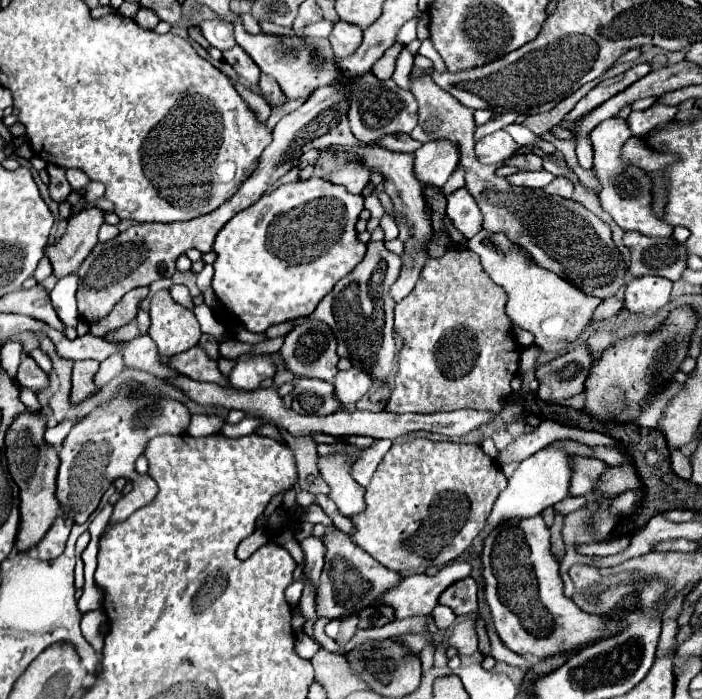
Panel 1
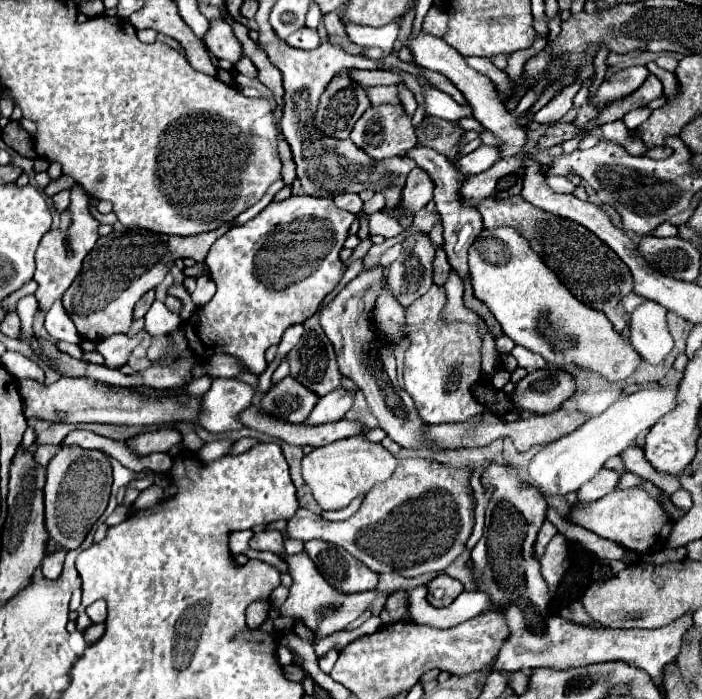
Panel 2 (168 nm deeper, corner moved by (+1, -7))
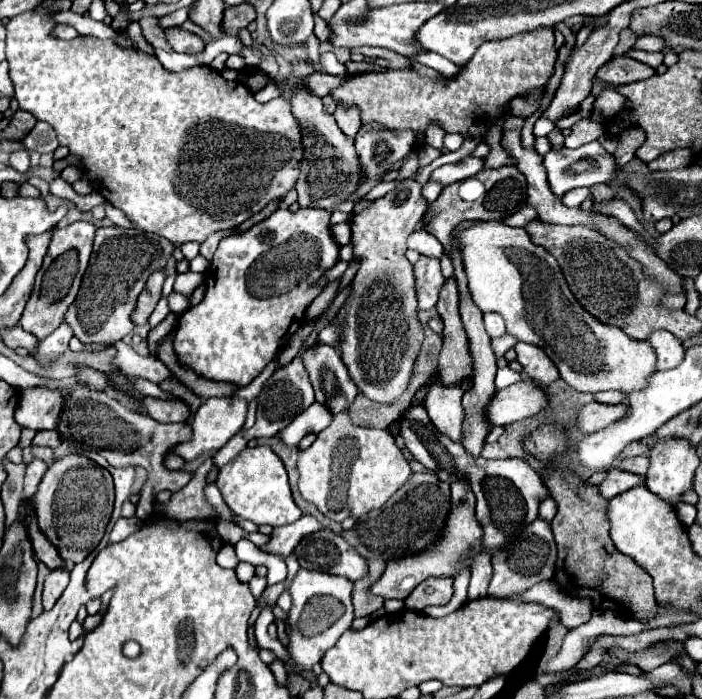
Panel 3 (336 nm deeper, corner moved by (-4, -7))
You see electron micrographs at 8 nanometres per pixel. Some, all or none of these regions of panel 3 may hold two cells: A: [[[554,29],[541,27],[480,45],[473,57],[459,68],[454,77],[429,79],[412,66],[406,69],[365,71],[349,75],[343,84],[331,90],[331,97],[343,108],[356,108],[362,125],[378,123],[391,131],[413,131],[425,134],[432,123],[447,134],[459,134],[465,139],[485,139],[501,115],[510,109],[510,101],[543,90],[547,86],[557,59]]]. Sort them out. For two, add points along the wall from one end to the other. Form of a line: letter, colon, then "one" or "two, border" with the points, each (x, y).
A: one

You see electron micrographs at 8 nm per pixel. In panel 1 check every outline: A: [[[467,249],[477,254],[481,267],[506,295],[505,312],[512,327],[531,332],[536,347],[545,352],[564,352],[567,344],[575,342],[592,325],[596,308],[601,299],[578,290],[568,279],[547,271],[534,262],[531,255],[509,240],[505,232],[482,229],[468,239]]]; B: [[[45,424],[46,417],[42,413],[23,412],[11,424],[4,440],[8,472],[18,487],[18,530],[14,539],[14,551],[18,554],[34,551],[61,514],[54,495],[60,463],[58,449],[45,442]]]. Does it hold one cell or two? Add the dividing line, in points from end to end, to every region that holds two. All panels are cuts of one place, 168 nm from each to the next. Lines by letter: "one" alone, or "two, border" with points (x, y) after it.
A: one
B: one

